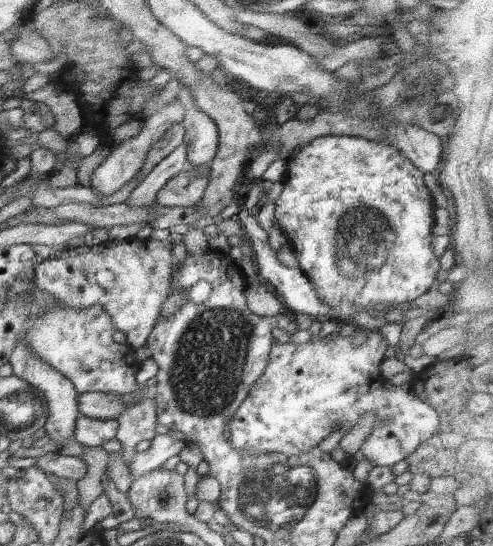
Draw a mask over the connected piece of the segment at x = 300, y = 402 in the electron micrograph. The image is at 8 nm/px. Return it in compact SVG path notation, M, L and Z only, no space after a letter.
M358 326L357 334L364 334L366 341L362 345L351 345L351 336L335 336L330 340L328 335L314 338L302 344L293 341L282 344L274 343L270 351L270 359L264 373L254 382L246 399L234 412L232 420L226 423L226 433L238 453L248 455L279 452L286 456L308 452L318 446L324 438L334 431L352 429L358 425L358 419L368 413L376 412L376 424L360 450L366 458L376 466L394 466L404 460L408 454L416 450L420 444L427 442L439 429L439 414L427 402L412 392L392 390L386 392L385 380L381 376L380 363L385 359L388 342L377 329Z

